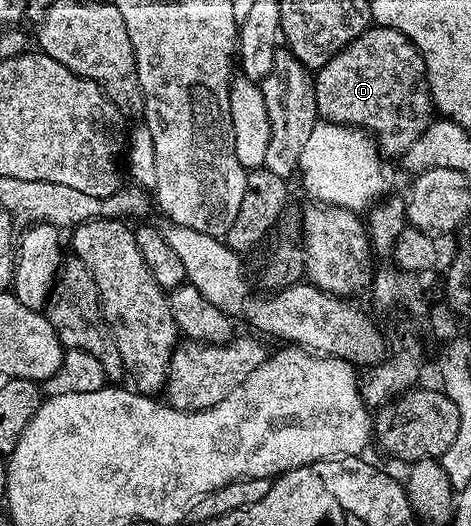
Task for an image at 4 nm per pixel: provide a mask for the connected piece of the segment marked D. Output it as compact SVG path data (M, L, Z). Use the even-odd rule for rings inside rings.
M370 27L368 30L365 31L362 35L358 35L358 39L354 39L348 46L346 46L342 52L338 55L334 55L334 59L330 59L330 63L326 63L321 67L321 69L315 70L314 73L314 80L315 80L315 88L316 88L316 101L317 101L317 111L319 116L323 118L325 121L332 122L334 124L346 125L346 126L353 126L359 130L367 131L375 138L375 142L383 156L388 159L394 159L390 157L399 158L405 151L410 147L410 143L414 143L414 139L418 139L419 137L425 136L429 132L428 124L431 123L432 117L434 118L434 106L432 104L432 96L430 95L430 87L428 86L428 76L426 75L426 67L424 66L424 60L422 59L422 55L417 51L416 44L412 42L406 35L402 35L398 31L394 31L393 29L386 29L383 27Z

